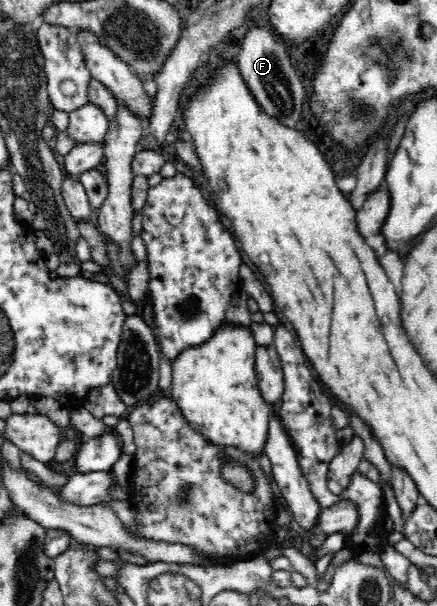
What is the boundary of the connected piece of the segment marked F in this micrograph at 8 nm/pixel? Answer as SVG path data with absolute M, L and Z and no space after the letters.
M255 27L249 31L243 41L243 47L237 61L242 79L245 81L251 95L263 112L271 119L275 117L287 127L297 127L301 119L301 107L305 99L305 87L297 77L291 61L285 53L285 43L275 39L275 34L265 27Z

